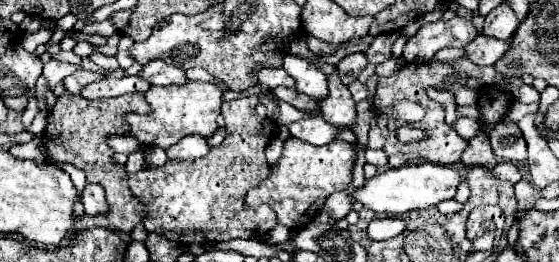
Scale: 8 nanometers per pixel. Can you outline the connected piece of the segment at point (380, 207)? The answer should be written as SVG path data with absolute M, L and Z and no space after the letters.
M406 164L402 168L388 168L382 174L368 178L360 190L354 192L354 200L362 202L366 208L384 214L400 216L412 210L424 210L438 206L444 200L454 200L460 184L460 172L450 166L440 164Z

